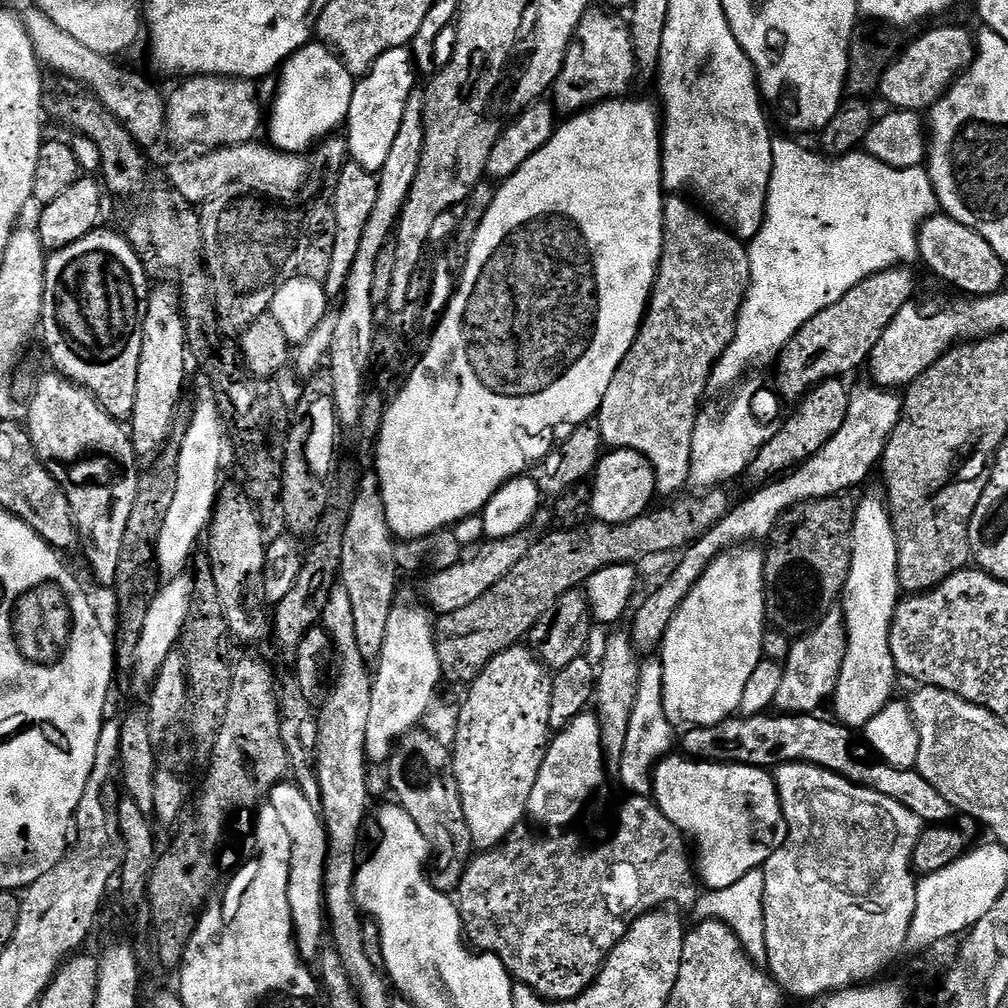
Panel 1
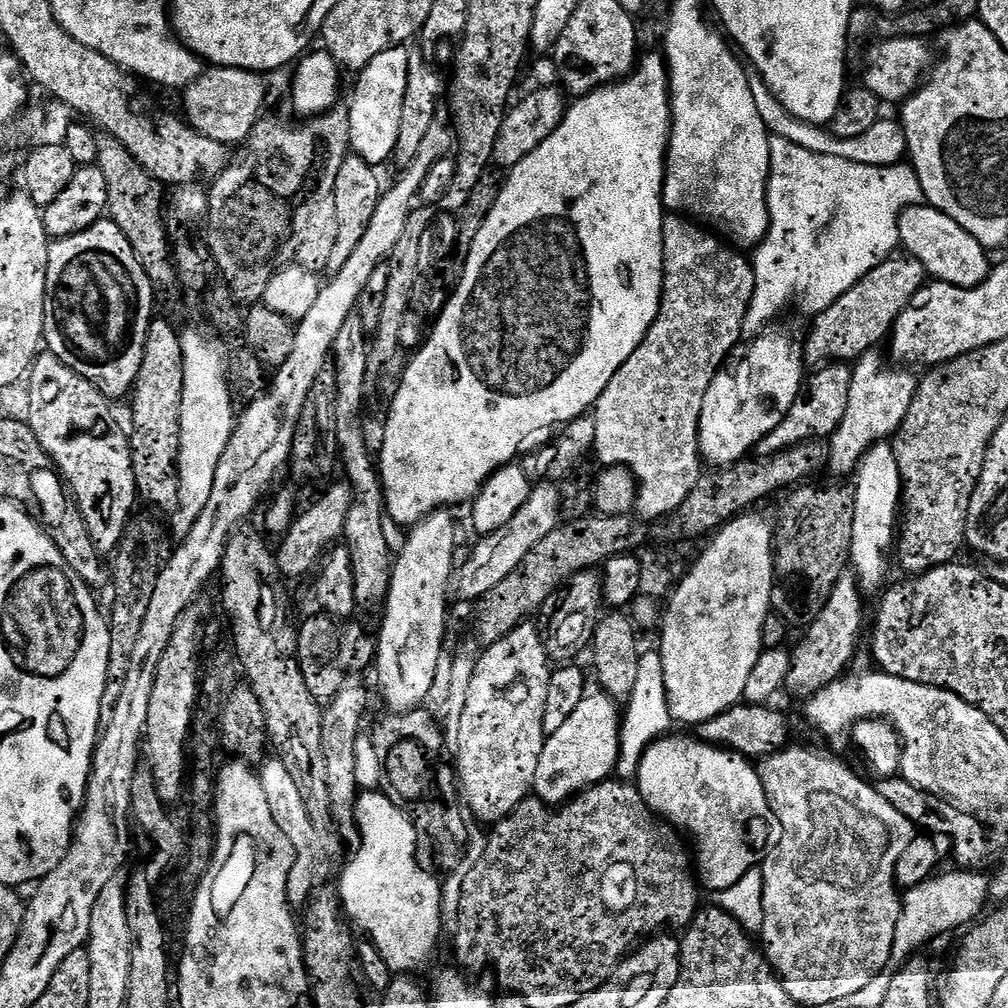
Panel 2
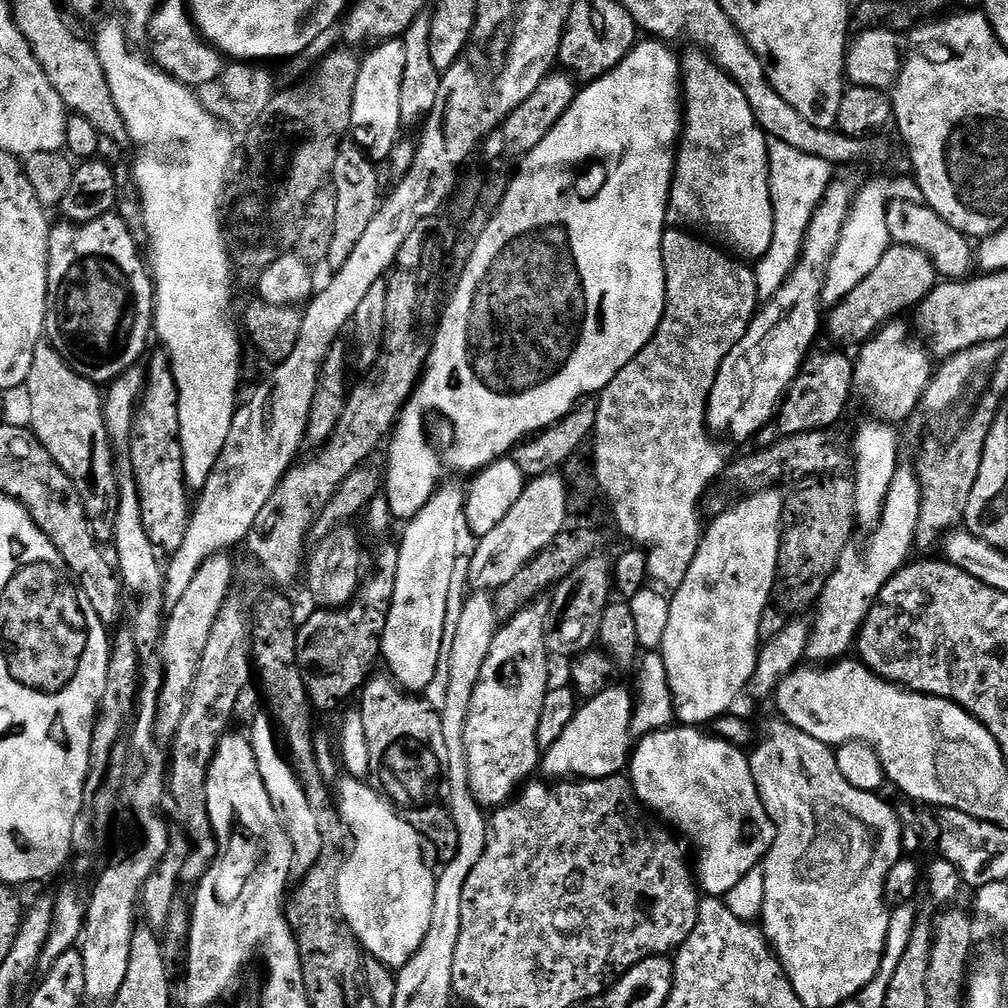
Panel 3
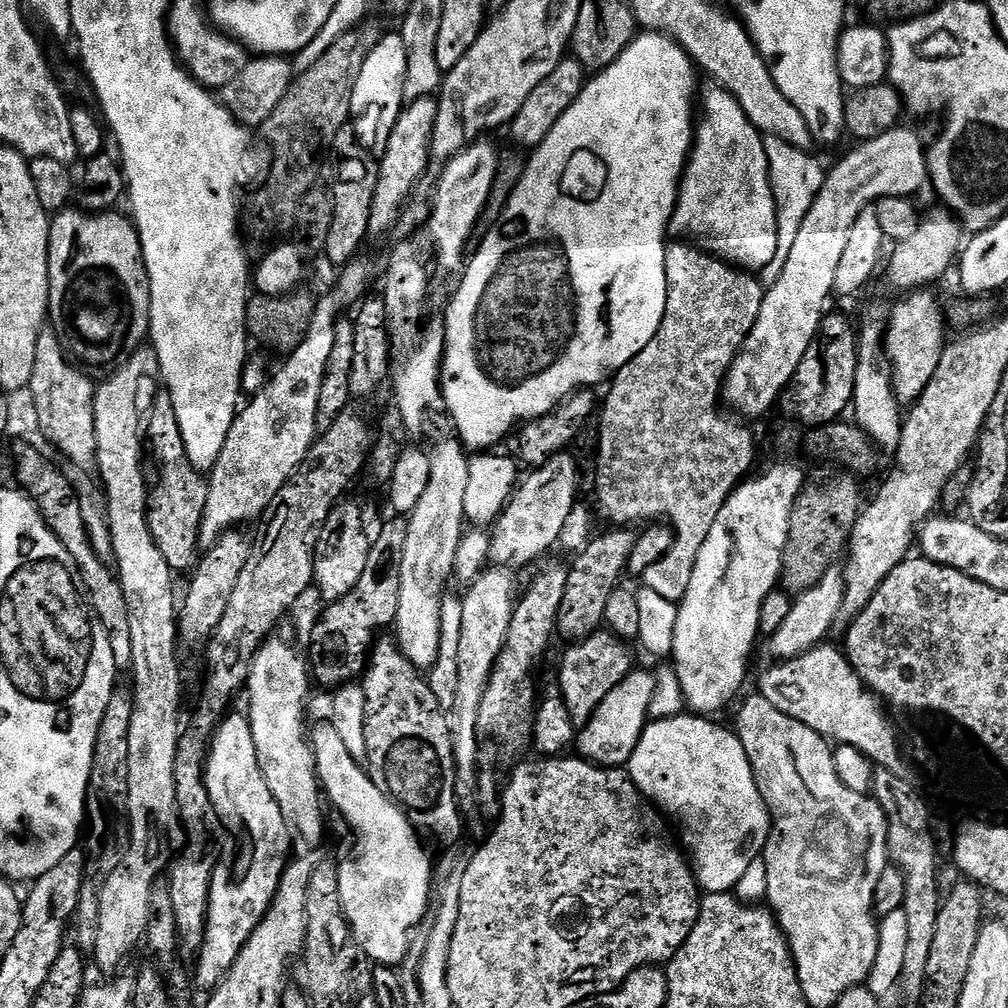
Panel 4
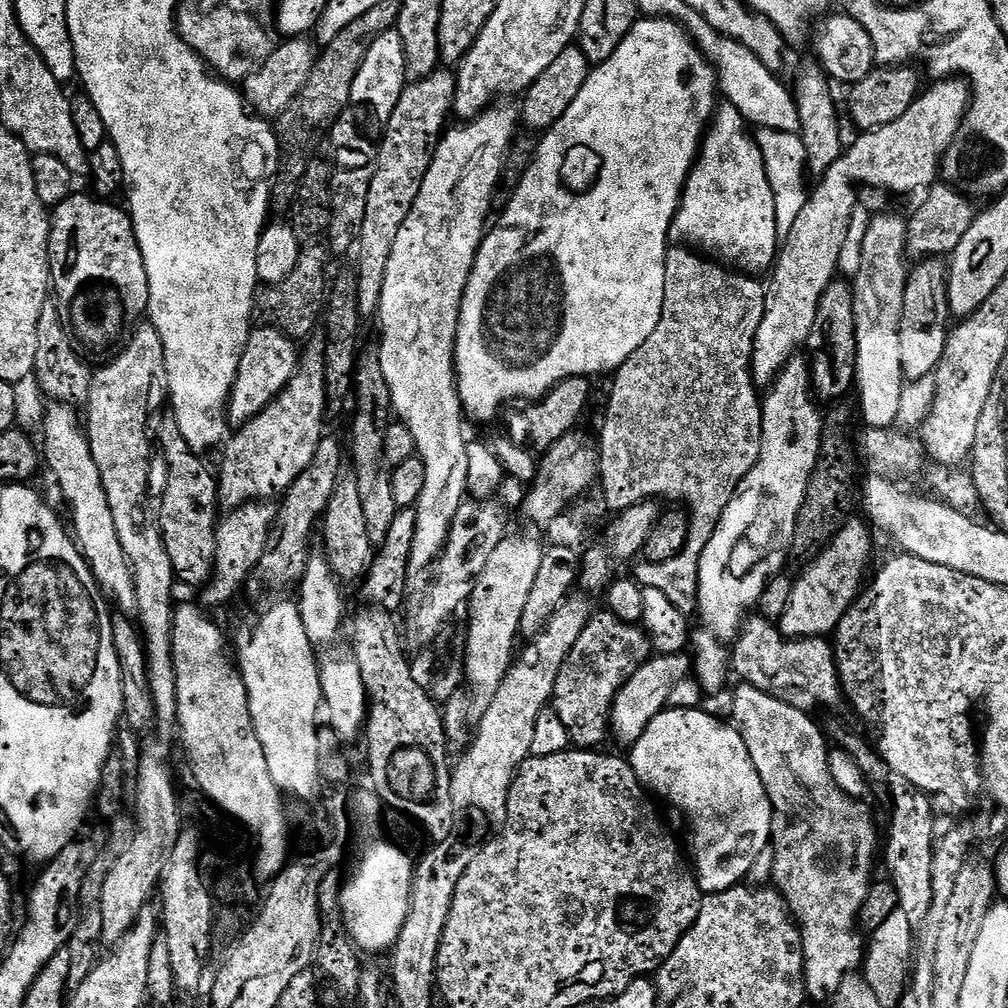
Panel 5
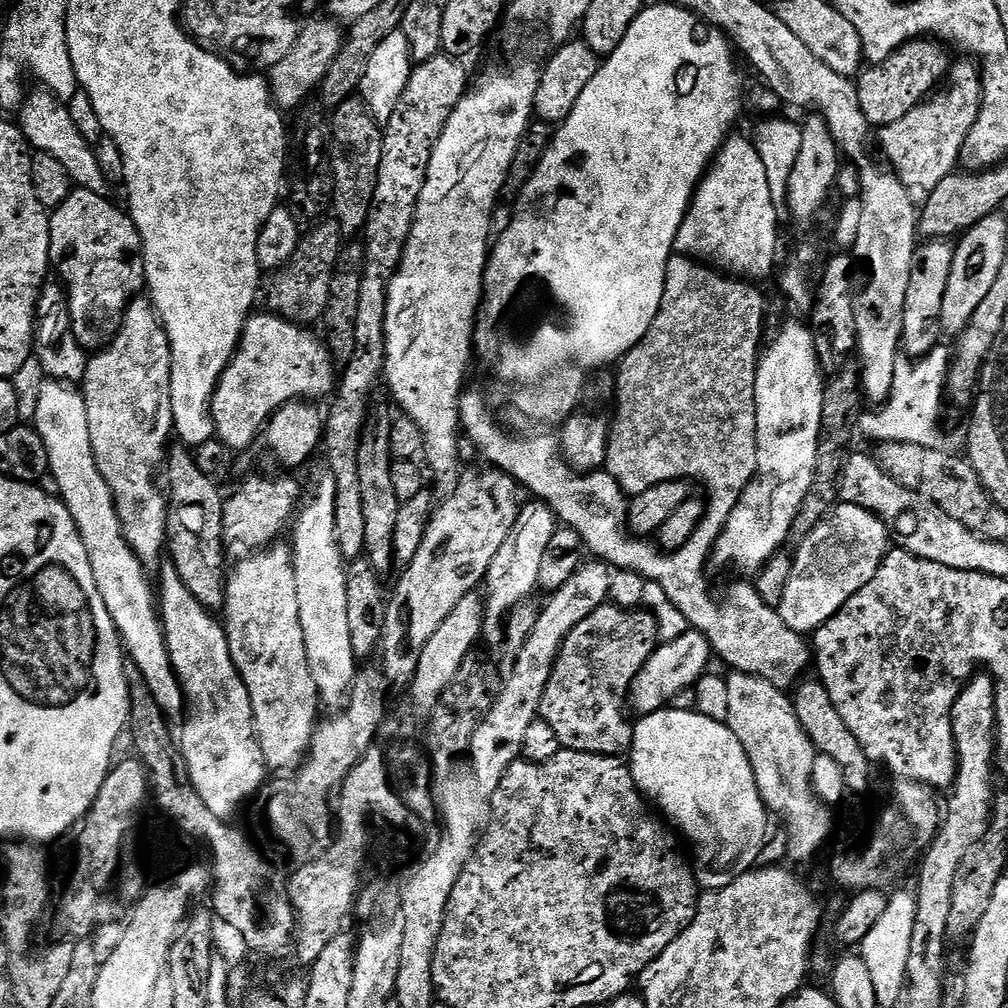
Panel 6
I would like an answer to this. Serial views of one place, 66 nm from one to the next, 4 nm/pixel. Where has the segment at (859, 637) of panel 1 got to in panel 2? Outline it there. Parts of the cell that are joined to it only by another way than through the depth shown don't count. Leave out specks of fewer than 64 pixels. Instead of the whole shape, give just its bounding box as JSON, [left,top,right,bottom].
[850,443,902,594]

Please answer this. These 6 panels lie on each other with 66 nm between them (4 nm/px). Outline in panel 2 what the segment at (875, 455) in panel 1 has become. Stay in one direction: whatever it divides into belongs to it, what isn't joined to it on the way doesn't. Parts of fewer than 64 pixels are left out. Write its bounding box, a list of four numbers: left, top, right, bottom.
[827,350,917,477]

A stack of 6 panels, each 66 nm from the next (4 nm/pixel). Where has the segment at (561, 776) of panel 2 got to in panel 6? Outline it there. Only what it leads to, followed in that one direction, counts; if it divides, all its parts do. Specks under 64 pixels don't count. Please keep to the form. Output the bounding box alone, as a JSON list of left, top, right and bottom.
[630,630,713,714]

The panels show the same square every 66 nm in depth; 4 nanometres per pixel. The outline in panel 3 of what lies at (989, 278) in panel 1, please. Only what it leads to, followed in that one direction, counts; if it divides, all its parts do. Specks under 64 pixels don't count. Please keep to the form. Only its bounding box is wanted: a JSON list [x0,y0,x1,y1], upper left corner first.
[886,200,974,281]

